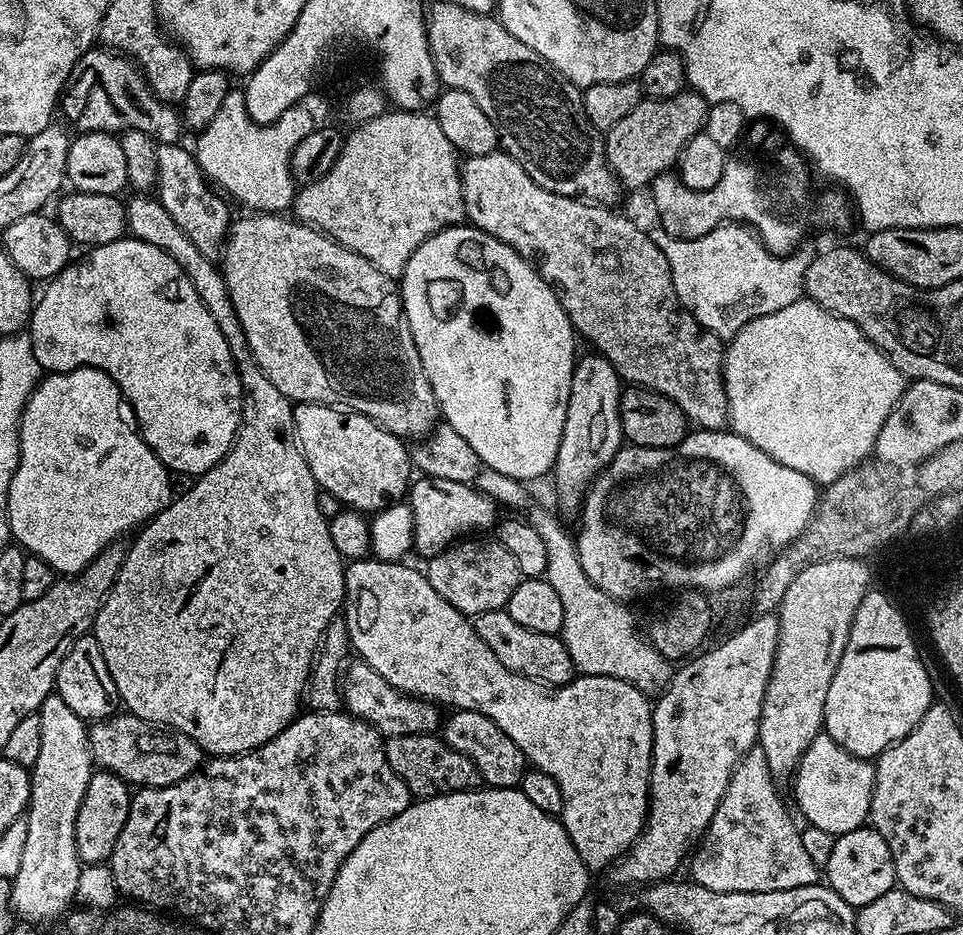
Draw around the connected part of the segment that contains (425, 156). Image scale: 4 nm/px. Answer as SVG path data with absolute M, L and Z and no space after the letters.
M385 110L382 115L357 123L353 128L356 129L344 136L344 144L336 156L332 169L322 179L315 180L313 184L303 185L297 191L294 201L294 216L295 219L301 220L304 224L319 228L331 240L337 240L342 246L354 250L354 254L358 254L362 258L366 258L366 262L378 266L378 270L382 270L382 274L399 278L404 275L404 267L406 262L410 262L414 250L418 250L418 246L422 246L422 242L426 242L426 238L430 238L434 233L453 224L465 223L464 195L460 181L462 160L455 146L450 142L450 138L446 138L446 134L442 134L442 126L438 126L435 115L424 110Z

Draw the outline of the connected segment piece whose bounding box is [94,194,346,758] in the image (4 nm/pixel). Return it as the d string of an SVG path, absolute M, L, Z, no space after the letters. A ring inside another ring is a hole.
M136 194L133 197L133 200L129 199L124 206L128 232L135 239L150 242L150 246L158 246L158 250L170 254L170 258L174 258L174 262L178 262L178 266L182 266L182 274L186 274L186 278L190 278L194 290L198 290L198 298L202 298L202 306L206 306L206 310L210 310L214 322L218 322L218 330L222 330L222 338L226 338L226 342L230 346L230 354L234 358L242 382L244 409L240 411L240 430L236 434L236 441L232 443L232 449L224 455L224 459L218 461L208 472L195 477L194 482L189 483L192 485L181 496L179 493L172 503L165 506L157 516L153 516L147 524L139 529L138 535L140 537L133 542L132 548L130 544L130 547L125 551L124 561L118 570L118 578L108 592L103 606L98 610L94 635L98 646L102 646L102 658L106 658L110 678L114 678L114 686L118 686L120 703L131 715L147 720L150 724L163 726L169 730L175 729L177 732L186 734L209 757L241 756L242 753L252 752L258 746L262 746L273 740L278 734L282 734L282 730L286 730L286 726L290 726L292 721L301 715L302 701L305 699L308 687L308 676L314 667L320 641L324 639L326 626L330 626L332 619L344 607L346 561L341 556L338 546L334 546L334 541L330 539L329 517L324 516L322 510L318 510L320 492L314 474L296 440L296 427L292 413L293 401L288 400L286 394L282 394L282 390L278 390L278 386L274 386L274 382L270 382L270 378L266 378L266 374L262 374L258 362L254 362L254 354L250 352L250 346L246 342L246 330L242 330L242 322L238 322L238 314L234 314L234 302L230 302L230 292L224 281L223 271L218 267L217 261L213 257L202 254L202 250L198 250L198 246L194 246L194 242L190 242L190 238L186 238L186 234L182 234L182 226L178 226L178 222L174 222L174 218L170 218L166 206L162 206L155 195ZM222 554L228 556L228 624L226 626L220 624L218 630L212 630L212 648L200 648L200 656L196 656L196 650L194 650L196 642L194 642L192 634L182 634L182 630L176 628L178 610L180 610L180 604L182 604L190 584L194 582L194 594L202 586L200 580L206 576L206 574L202 574L204 566L212 558L222 558ZM164 594L172 596L172 600L166 600ZM218 644L222 650L220 660L218 660Z

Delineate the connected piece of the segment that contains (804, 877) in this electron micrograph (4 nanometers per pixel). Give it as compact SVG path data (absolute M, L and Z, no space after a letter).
M758 746L750 749L738 761L726 786L726 794L722 794L722 802L718 802L718 810L714 810L714 818L708 824L707 833L702 840L704 849L700 853L697 851L691 857L691 879L695 883L706 886L706 890L719 892L794 890L798 886L817 883L818 865L810 859L810 854L806 854L806 846L802 846L800 837L801 829L796 828L787 806L780 801L780 796L776 793L772 782L774 782L774 775L769 763L766 762L766 756Z

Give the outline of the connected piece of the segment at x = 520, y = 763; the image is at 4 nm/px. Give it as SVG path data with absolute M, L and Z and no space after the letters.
M461 708L443 721L442 739L458 754L465 755L477 767L481 781L490 788L519 788L526 771L524 751L486 714Z

